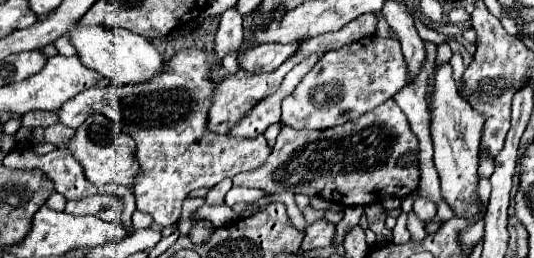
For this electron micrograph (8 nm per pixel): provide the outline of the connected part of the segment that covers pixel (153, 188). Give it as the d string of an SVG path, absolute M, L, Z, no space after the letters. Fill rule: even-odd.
M183 47L167 61L155 79L137 85L91 87L75 95L59 109L59 123L77 129L91 113L101 113L115 121L137 143L137 159L141 173L135 179L137 209L149 213L157 225L173 225L181 215L183 199L197 187L211 189L219 181L241 171L257 169L269 157L263 135L257 139L231 139L207 131L207 111L211 107L211 91L217 83L207 79L209 65L205 51L199 47Z

